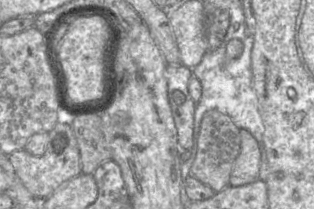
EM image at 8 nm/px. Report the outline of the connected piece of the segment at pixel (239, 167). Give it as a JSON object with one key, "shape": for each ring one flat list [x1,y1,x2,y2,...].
{"shape":[[240,129,241,148,235,160,230,186,237,187,259,179,262,163,262,146,251,133]]}

